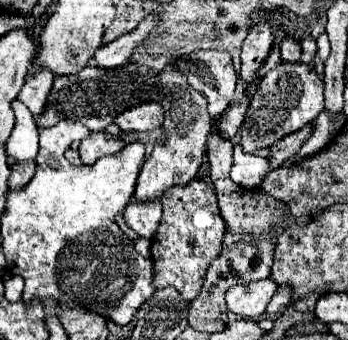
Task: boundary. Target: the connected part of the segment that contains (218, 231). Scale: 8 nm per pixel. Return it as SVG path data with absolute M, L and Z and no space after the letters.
M193 179L185 187L173 187L161 197L163 217L157 235L151 241L151 257L155 265L155 287L173 285L183 299L193 301L205 281L209 263L221 253L225 237L225 221L221 219L213 185Z

